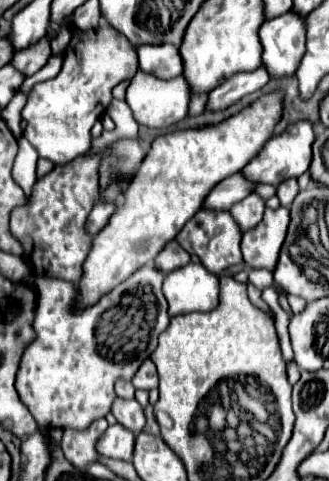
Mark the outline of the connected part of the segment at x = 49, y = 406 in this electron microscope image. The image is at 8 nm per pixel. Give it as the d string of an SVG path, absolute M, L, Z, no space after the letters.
M154 265L138 269L126 281L116 285L110 293L102 295L102 299L90 307L76 307L74 297L78 295L76 285L60 281L60 279L36 279L36 319L34 333L36 339L28 343L20 369L16 375L16 391L22 403L30 409L32 417L38 425L46 427L88 427L94 419L106 417L116 399L114 383L118 379L130 381L138 367L152 355L158 345L158 335L168 327L168 305L162 295L164 275L154 271Z

